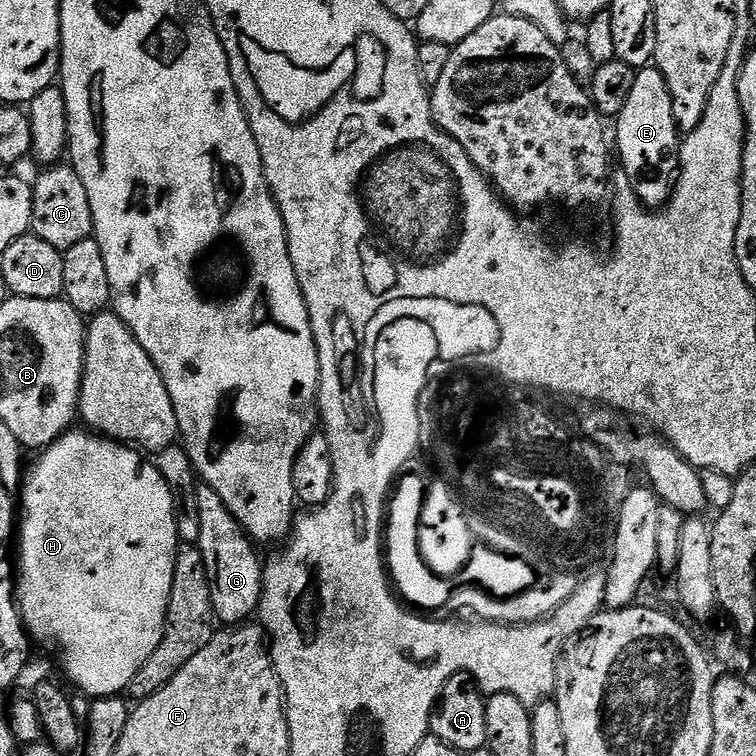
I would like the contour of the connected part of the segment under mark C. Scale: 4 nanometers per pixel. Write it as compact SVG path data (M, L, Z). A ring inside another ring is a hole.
M49 167L37 180L34 180L36 202L32 219L34 235L61 250L70 249L78 242L89 239L96 226L96 220L92 216L90 194L82 178L77 174L75 167L64 167Z

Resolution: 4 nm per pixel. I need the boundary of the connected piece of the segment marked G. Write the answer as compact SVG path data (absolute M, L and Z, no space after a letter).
M207 486L201 487L200 497L197 498L196 504L200 507L200 512L198 511L198 541L200 540L200 548L204 552L209 552L212 555L212 572L210 571L210 583L212 585L212 601L216 607L216 615L225 625L228 626L239 626L245 622L251 621L253 617L257 615L260 611L260 599L264 597L264 574L266 571L265 561L260 561L260 556L256 551L258 551L257 545L254 543L251 536L248 535L246 529L236 520L236 515L228 509L227 504L222 502L222 498L217 494L215 490Z

